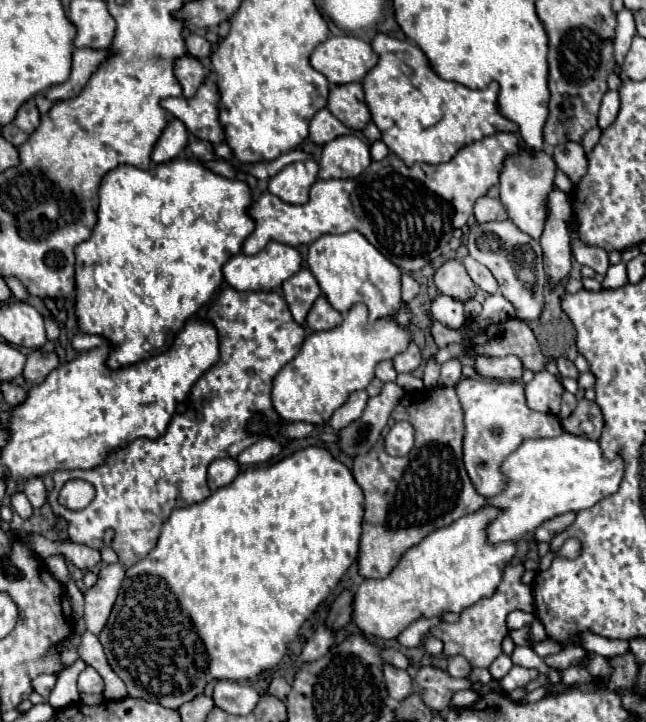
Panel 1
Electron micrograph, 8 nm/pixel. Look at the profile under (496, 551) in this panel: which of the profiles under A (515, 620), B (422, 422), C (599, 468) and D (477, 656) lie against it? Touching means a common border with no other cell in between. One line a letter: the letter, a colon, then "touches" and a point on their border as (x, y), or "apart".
A: apart
B: touches (420, 541)
C: touches (487, 523)
D: touches (490, 595)

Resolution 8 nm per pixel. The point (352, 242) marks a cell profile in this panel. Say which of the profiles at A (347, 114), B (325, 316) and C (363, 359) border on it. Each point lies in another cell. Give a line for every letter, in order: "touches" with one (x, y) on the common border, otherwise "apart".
A: apart
B: touches (331, 305)
C: touches (368, 312)

